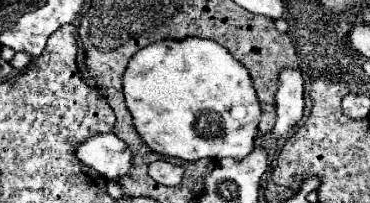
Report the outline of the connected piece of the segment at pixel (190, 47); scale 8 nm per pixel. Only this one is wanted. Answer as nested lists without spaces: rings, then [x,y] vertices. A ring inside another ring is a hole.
[[[188,37],[182,41],[164,39],[150,43],[130,59],[122,83],[126,107],[132,113],[134,127],[154,153],[184,161],[198,161],[202,157],[234,157],[236,161],[242,161],[254,149],[262,111],[250,71],[216,41]]]

